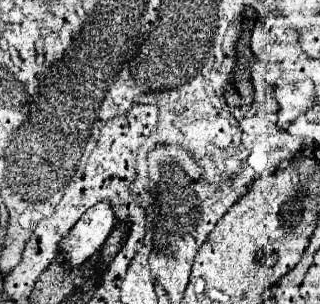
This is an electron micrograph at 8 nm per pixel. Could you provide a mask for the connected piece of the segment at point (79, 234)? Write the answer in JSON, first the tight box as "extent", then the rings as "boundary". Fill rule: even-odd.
{"extent":[60,202,116,266],"boundary":[[[98,202],[88,208],[70,234],[60,242],[60,250],[68,266],[80,266],[92,254],[100,250],[100,246],[110,236],[112,226],[116,224],[116,216],[110,202]]]}

